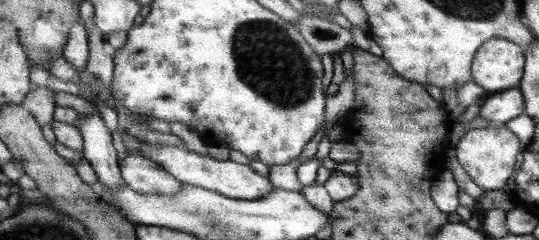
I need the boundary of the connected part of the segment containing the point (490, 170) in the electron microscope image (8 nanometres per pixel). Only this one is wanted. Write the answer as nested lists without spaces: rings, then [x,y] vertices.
[[[491,124],[485,128],[470,128],[463,133],[459,142],[454,146],[454,151],[458,164],[480,189],[496,191],[507,190],[504,183],[514,171],[520,146],[519,138],[515,133],[503,125]]]

